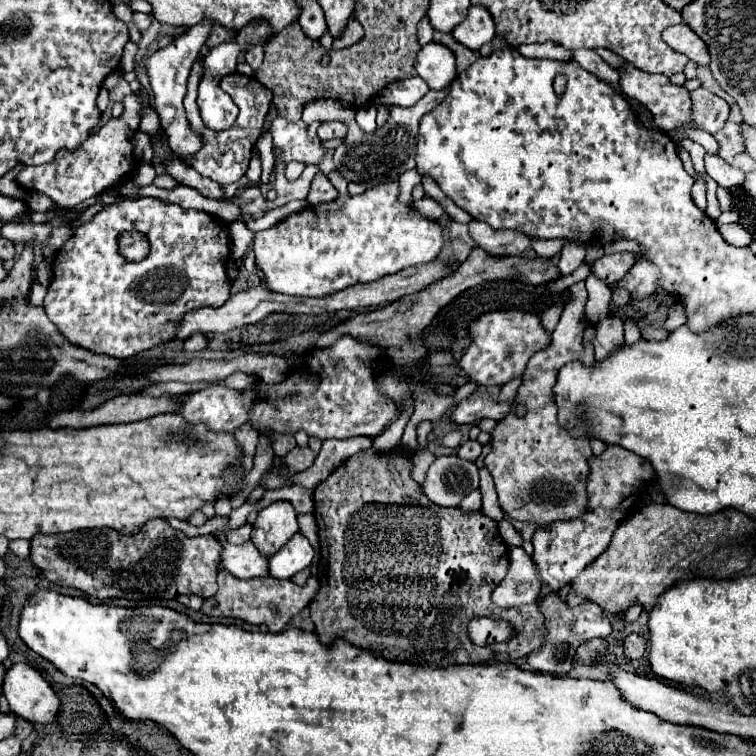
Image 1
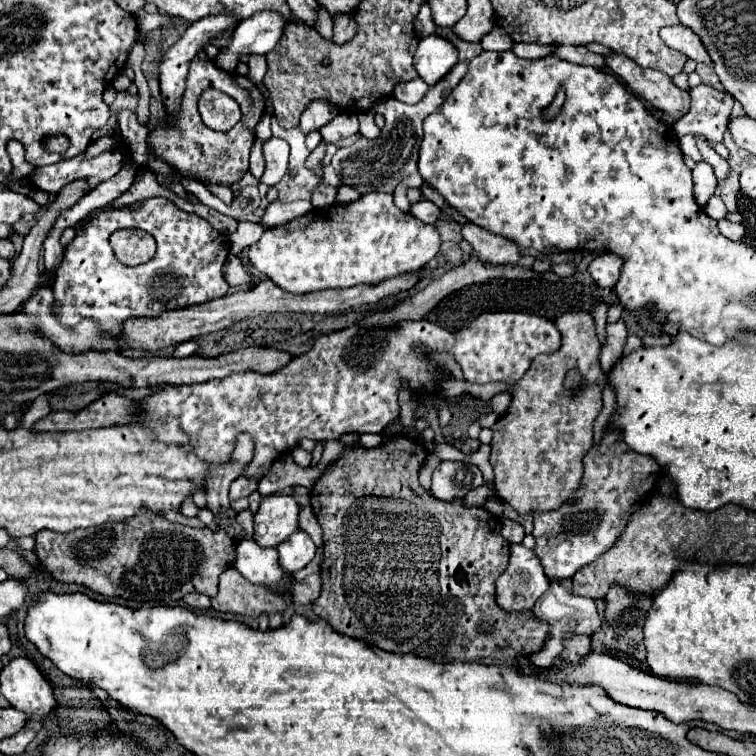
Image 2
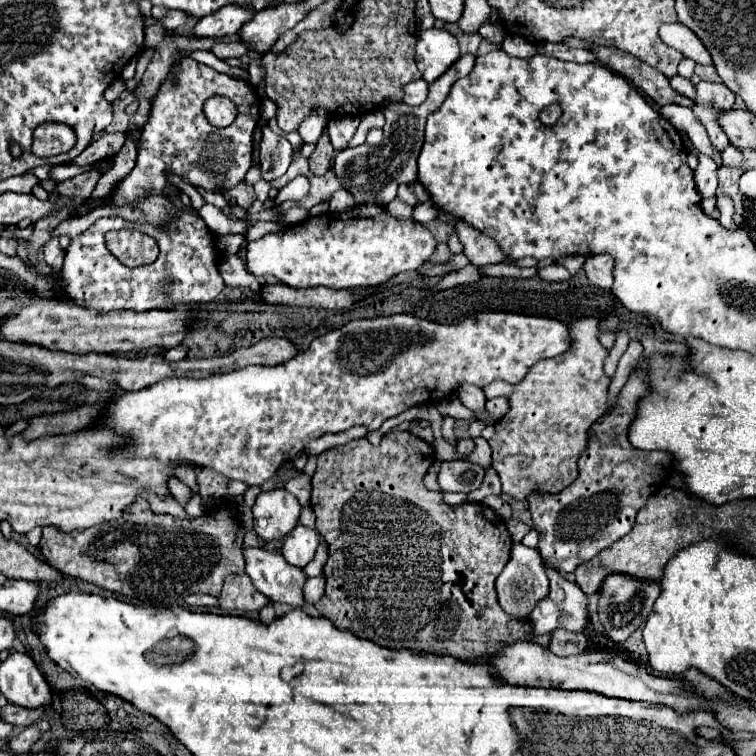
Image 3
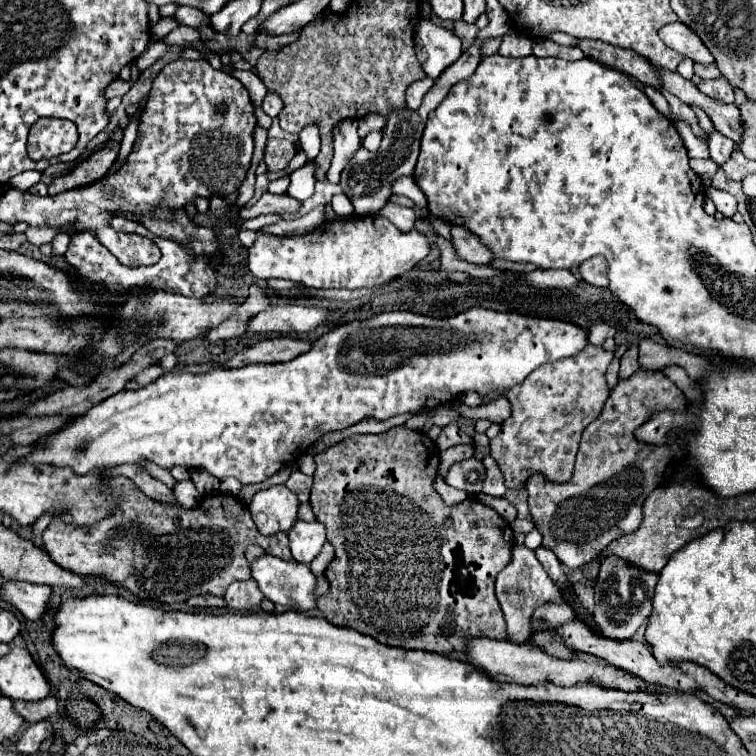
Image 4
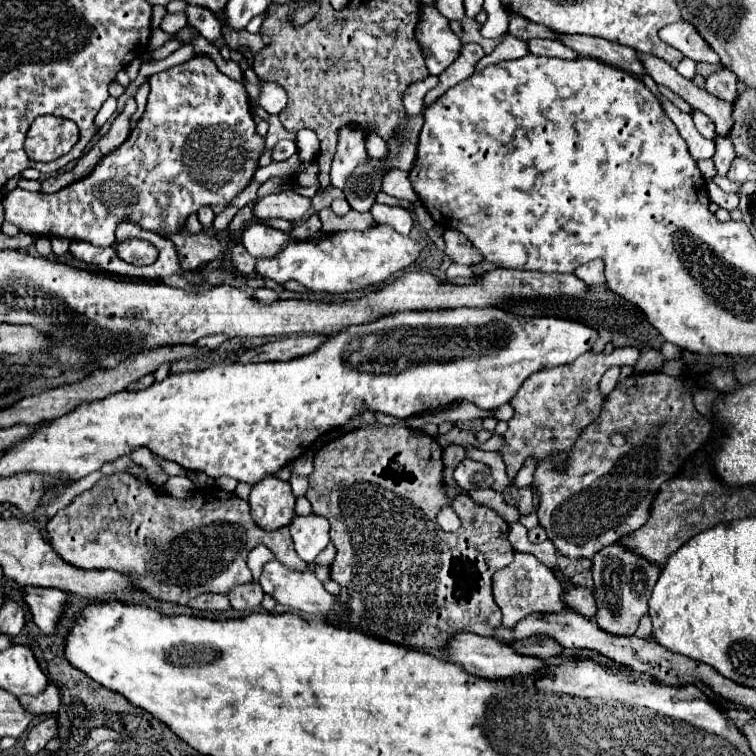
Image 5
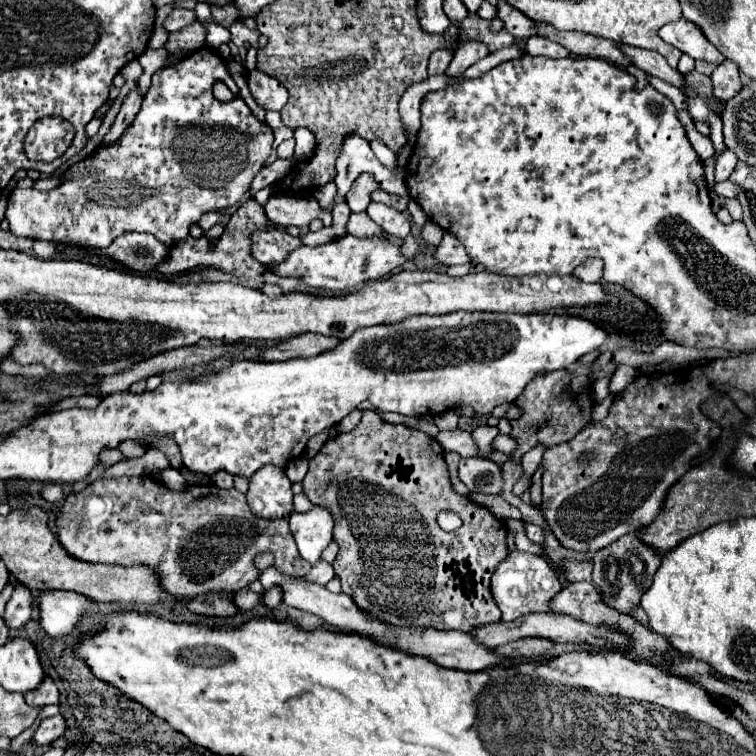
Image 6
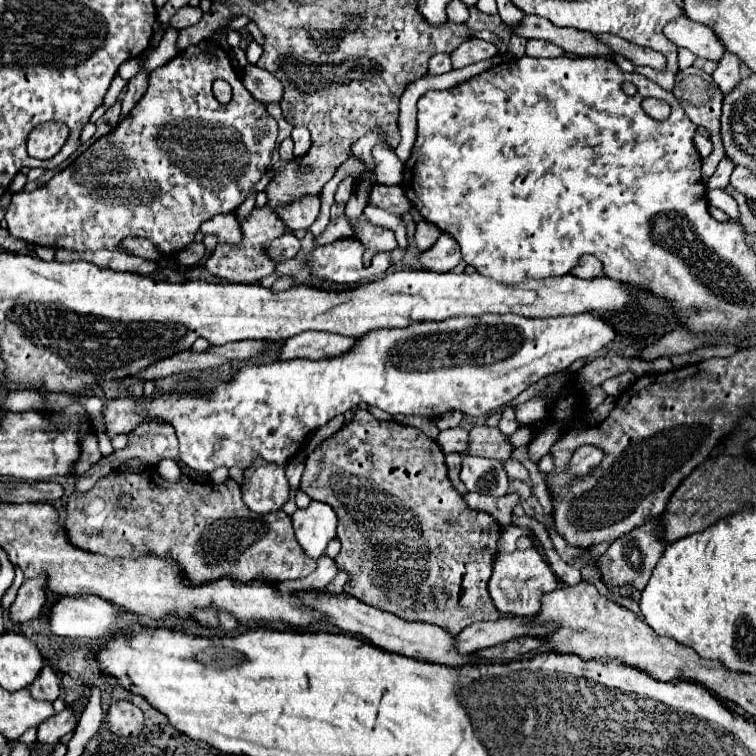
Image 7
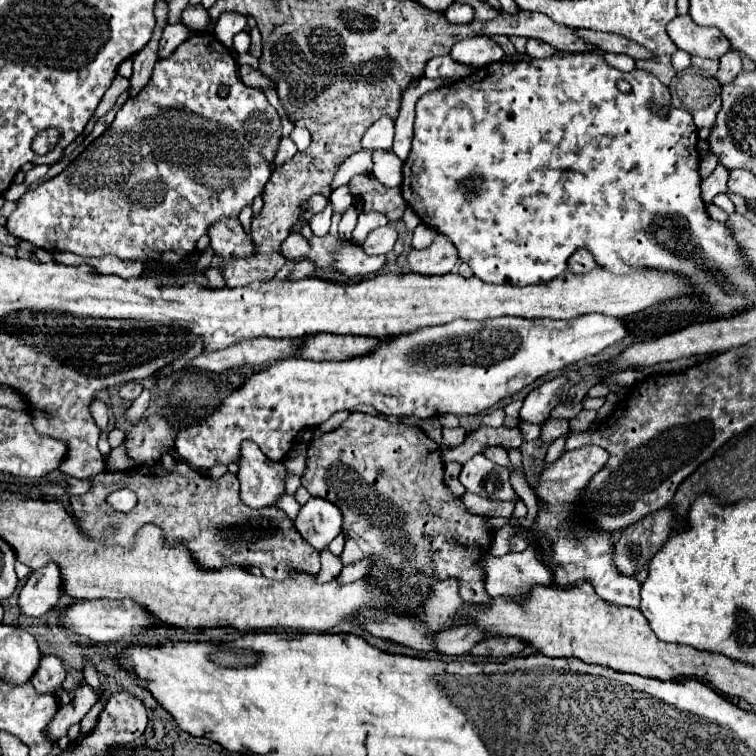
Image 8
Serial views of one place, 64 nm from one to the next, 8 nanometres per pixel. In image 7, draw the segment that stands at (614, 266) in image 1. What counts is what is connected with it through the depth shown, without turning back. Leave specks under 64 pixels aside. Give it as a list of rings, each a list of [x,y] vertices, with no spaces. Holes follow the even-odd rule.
[[[580,256],[578,264],[572,268],[572,274],[574,276],[580,276],[580,278],[600,276],[602,274],[602,264],[594,256]]]

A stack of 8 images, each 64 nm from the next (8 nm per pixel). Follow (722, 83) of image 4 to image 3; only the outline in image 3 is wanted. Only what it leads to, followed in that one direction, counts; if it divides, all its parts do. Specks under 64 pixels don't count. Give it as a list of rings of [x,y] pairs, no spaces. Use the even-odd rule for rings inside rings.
[[[698,82],[696,84],[696,94],[698,96],[696,96],[694,114],[706,126],[714,150],[718,154],[722,154],[722,150],[730,146],[730,140],[716,122],[716,110],[718,108],[730,108],[734,104],[734,92],[728,86],[724,86],[722,82],[720,84]]]

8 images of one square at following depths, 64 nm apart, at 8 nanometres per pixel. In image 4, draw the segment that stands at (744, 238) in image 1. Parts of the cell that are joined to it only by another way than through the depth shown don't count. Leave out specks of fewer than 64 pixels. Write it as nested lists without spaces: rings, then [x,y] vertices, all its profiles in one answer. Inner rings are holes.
[[[708,186],[706,196],[716,204],[718,212],[722,212],[726,218],[732,218],[732,214],[736,212],[736,198],[724,190],[718,190],[714,186]]]

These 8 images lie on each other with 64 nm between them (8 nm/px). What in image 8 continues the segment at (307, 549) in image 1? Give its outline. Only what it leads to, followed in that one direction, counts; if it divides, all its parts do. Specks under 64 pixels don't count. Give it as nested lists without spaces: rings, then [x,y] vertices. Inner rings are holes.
[[[312,496],[296,518],[296,528],[316,550],[324,550],[342,530],[342,512],[330,500]]]

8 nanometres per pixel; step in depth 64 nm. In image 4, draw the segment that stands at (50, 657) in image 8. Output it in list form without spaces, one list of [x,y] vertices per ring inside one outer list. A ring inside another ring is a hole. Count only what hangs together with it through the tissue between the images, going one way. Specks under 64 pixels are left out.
[[[48,694],[44,700],[36,700],[36,702],[16,700],[14,710],[20,716],[24,716],[26,722],[40,722],[40,720],[46,720],[48,716],[52,716],[58,710],[58,700],[52,694]]]

